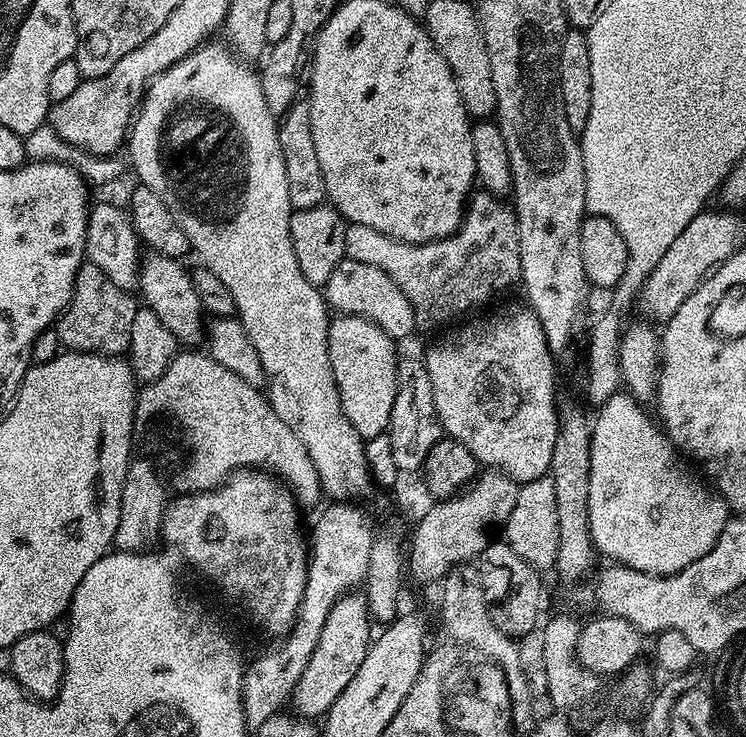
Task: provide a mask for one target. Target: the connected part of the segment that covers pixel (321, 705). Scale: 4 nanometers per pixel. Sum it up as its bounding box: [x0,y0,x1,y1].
[290,591,374,718]

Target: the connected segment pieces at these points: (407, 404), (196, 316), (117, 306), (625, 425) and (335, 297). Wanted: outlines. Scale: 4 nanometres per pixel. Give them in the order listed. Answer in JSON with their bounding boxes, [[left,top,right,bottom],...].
[[387,359,442,473],[139,254,206,346],[54,263,138,357],[590,390,730,576],[322,259,417,342]]

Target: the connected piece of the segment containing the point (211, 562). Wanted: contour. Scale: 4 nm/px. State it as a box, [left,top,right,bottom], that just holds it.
[162,468,310,638]

